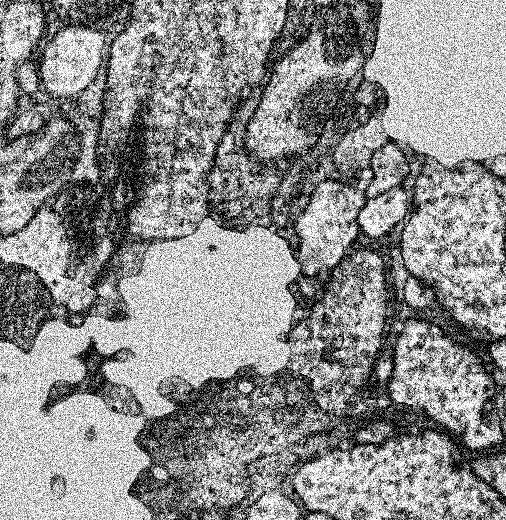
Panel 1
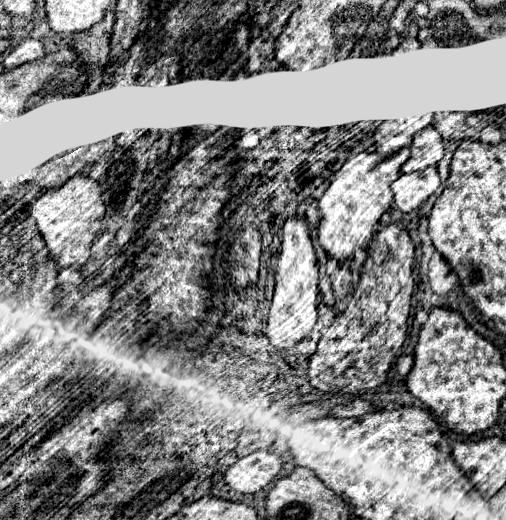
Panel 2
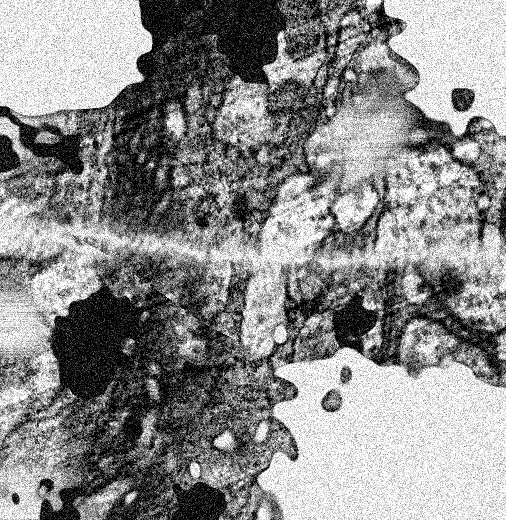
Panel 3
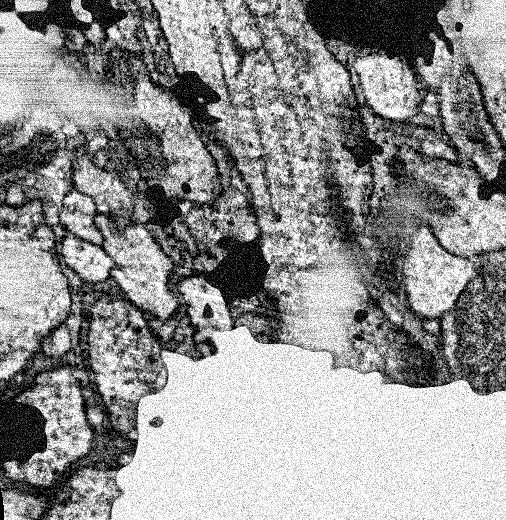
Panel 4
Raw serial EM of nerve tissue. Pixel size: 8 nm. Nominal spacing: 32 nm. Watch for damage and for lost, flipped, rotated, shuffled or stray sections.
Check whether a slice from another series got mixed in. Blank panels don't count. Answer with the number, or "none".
none

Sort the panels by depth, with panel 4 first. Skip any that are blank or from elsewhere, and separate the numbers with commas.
4, 1, 2, 3

